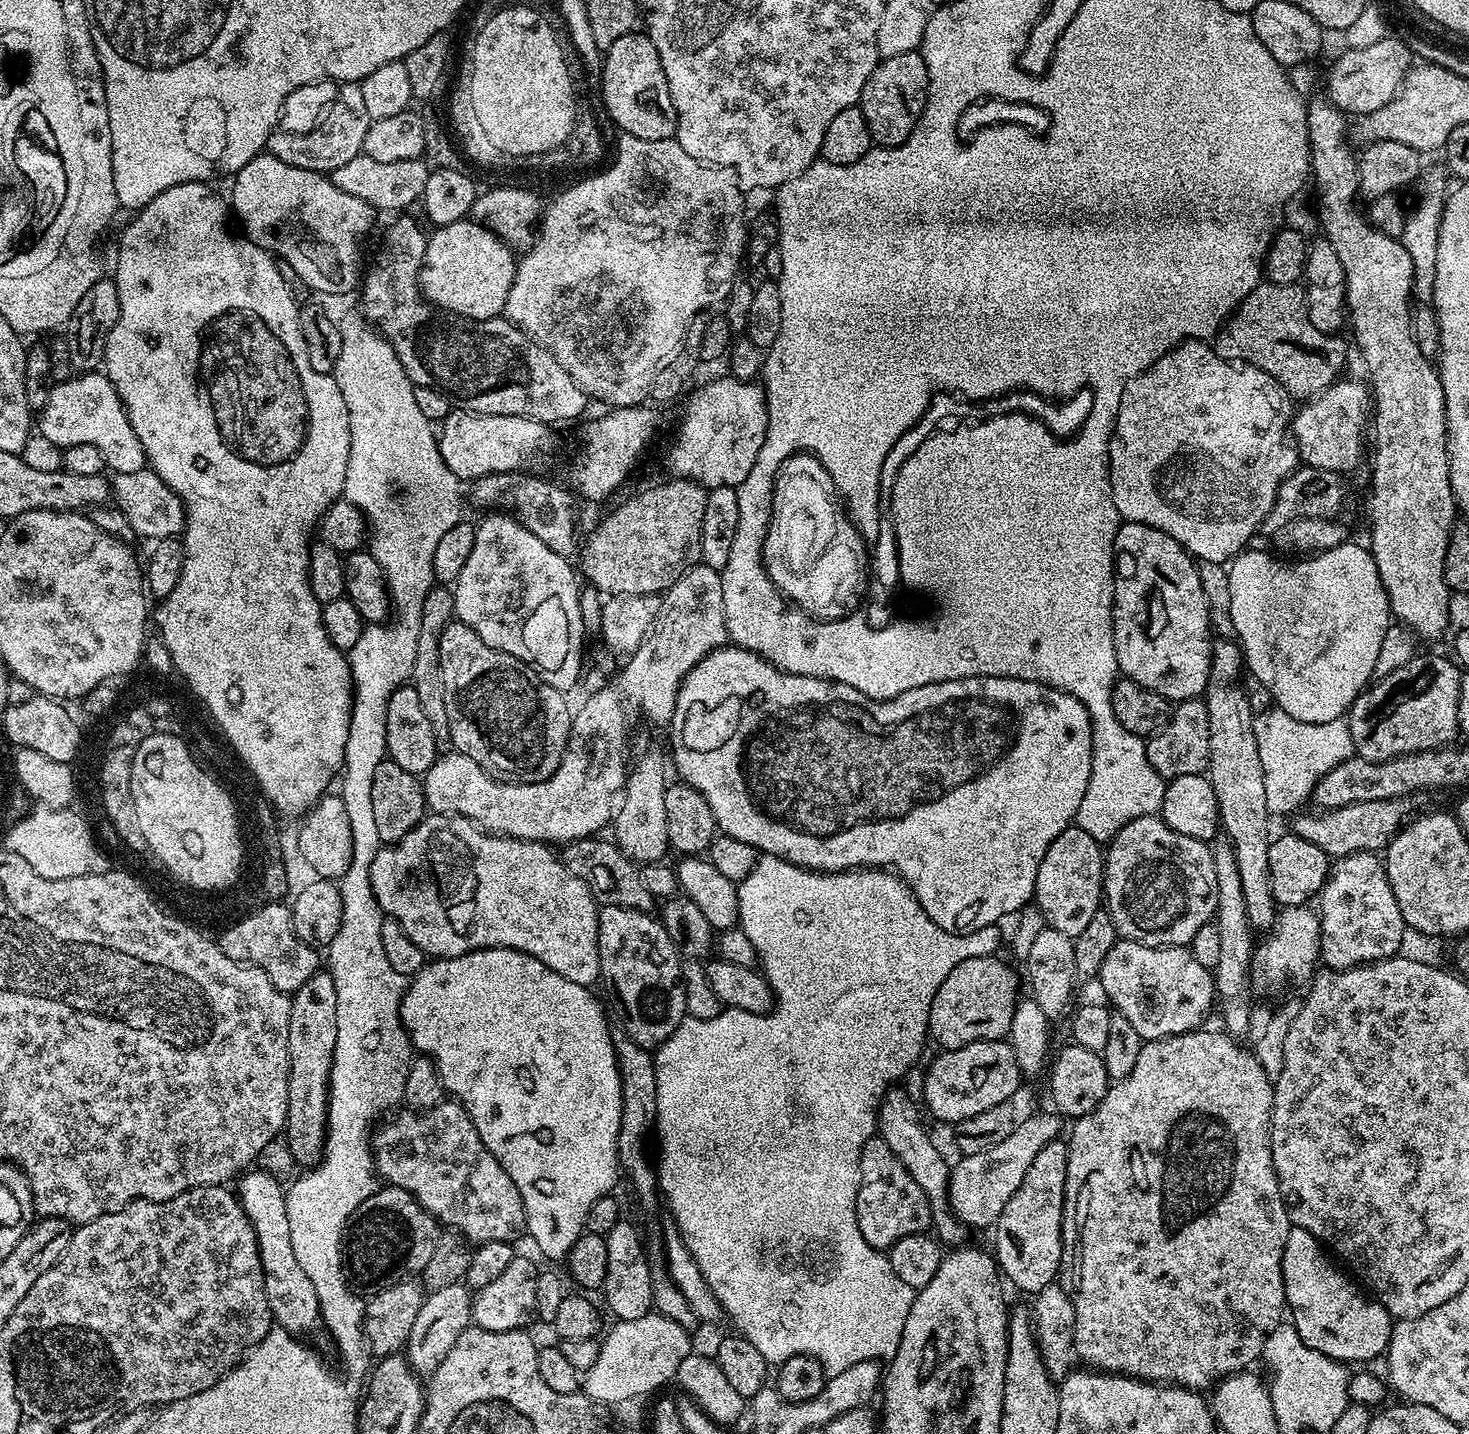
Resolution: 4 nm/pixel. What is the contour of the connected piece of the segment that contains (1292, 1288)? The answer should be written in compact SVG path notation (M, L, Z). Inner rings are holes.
M1289 1227L1284 1247L1284 1294L1287 1307L1290 1309L1291 1323L1296 1325L1298 1334L1306 1346L1326 1354L1331 1360L1349 1362L1348 1360L1372 1360L1375 1356L1383 1357L1388 1351L1388 1343L1392 1337L1394 1317L1375 1299L1365 1295L1351 1279L1348 1281L1324 1257L1323 1251L1325 1252L1325 1249L1320 1241L1315 1240L1306 1230Z

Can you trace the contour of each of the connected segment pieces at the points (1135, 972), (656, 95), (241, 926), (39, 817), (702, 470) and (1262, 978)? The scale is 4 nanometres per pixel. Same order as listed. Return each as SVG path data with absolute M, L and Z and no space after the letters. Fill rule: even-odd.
M1117 939L1116 944L1106 954L1102 962L1098 983L1104 987L1106 995L1112 999L1111 1007L1119 1015L1125 1016L1138 1030L1141 1041L1161 1040L1167 1036L1181 1036L1184 1032L1194 1032L1201 1027L1204 1015L1212 1008L1212 999L1218 996L1213 973L1194 958L1194 954L1184 946L1174 948L1155 948L1139 944L1136 940Z
M643 31L628 32L614 46L606 49L602 56L602 79L600 88L604 91L604 108L608 116L621 129L621 133L646 138L647 140L671 140L676 134L676 111L670 98L670 86L666 82L666 74L662 70L662 62L658 58L658 50L654 42Z
M287 903L267 904L237 919L235 923L218 936L220 949L234 960L247 962L249 965L262 969L266 978L274 982L279 992L291 994L297 992L318 971L322 964L320 956L313 945L302 942L296 937L292 925L292 909ZM321 960L321 964L320 964Z
M55 812L29 813L7 829L6 848L26 858L26 862L30 862L30 866L34 866L42 878L82 878L90 874L102 874L109 871L108 856L96 845L89 824L87 819L76 819L76 816Z
M725 378L717 384L704 384L697 390L695 396L684 404L684 417L680 420L680 429L676 432L676 441L668 452L668 464L673 468L677 477L695 480L703 484L705 489L736 488L750 474L750 466L754 465L754 458L766 442L768 429L767 399L756 400L757 385L752 382Z
M1299 906L1297 908L1281 907L1276 914L1276 921L1271 928L1263 933L1264 941L1255 945L1252 952L1252 965L1250 976L1260 988L1276 988L1279 984L1284 984L1287 980L1304 980L1308 982L1313 979L1320 960L1320 917L1315 911L1311 912L1311 907Z

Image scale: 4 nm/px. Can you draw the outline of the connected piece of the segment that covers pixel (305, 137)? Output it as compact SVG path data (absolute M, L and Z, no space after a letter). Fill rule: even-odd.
M344 82L339 85L336 99L329 105L323 119L312 132L288 133L277 130L268 139L266 152L267 155L286 162L286 166L330 174L338 170L338 166L350 162L350 158L363 153L366 130L370 130L372 122L359 83Z

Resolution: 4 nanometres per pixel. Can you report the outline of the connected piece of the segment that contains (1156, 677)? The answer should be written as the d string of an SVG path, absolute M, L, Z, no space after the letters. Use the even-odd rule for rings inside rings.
M1121 523L1112 543L1114 583L1112 586L1112 633L1120 672L1138 686L1146 686L1169 702L1203 697L1212 661L1213 633L1210 631L1206 596L1203 594L1197 561L1170 534L1145 524Z

